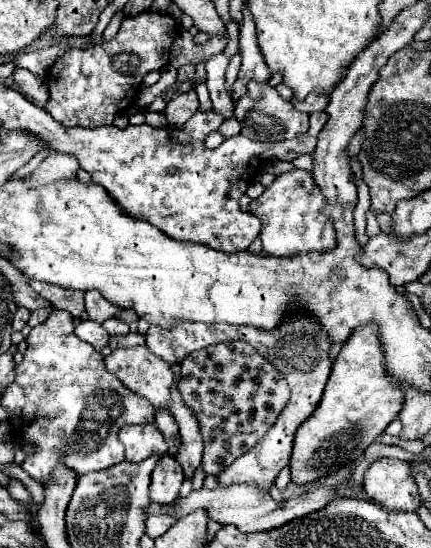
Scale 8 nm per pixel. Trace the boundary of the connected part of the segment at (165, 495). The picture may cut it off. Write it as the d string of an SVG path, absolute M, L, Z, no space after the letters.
M168 454L160 456L156 462L156 468L152 472L150 482L150 500L158 504L170 504L176 500L178 490L184 482L182 466Z

